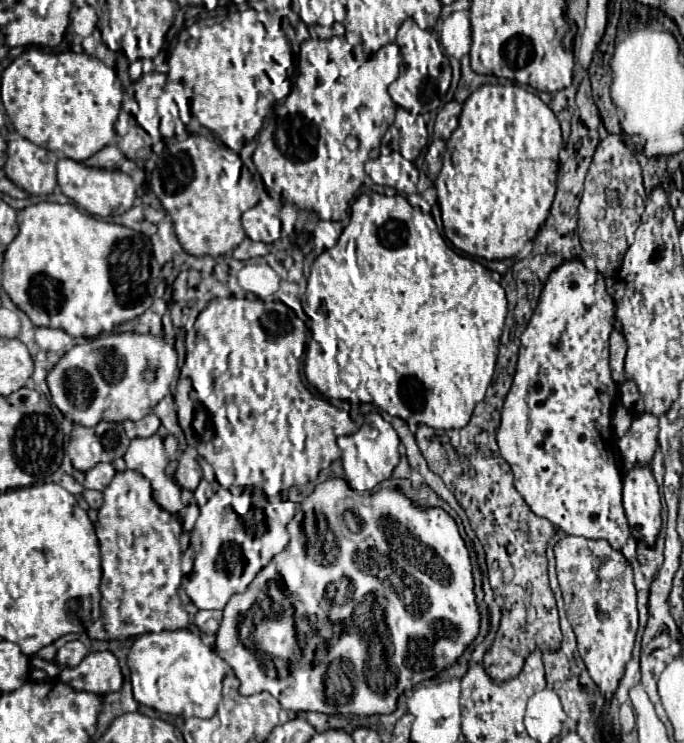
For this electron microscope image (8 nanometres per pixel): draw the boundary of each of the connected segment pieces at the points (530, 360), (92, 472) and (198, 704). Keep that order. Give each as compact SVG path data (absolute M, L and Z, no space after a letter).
M573 259L573 263L563 263L549 275L543 291L539 305L531 317L529 327L521 335L521 349L519 349L519 361L517 361L517 373L513 377L511 391L505 397L505 407L501 411L501 427L497 431L497 443L501 449L501 457L509 463L513 475L515 475L515 489L521 493L521 497L527 501L531 511L539 517L549 519L553 525L563 529L567 535L575 537L587 537L587 539L605 539L613 549L621 551L623 545L629 539L629 525L625 519L625 511L621 505L621 473L617 467L615 459L615 437L611 429L611 409L615 407L617 401L617 385L611 379L611 369L609 369L609 335L613 331L613 297L607 293L603 275L597 271L589 271L581 261Z
M99 463L97 467L93 467L93 469L89 469L89 471L85 473L85 487L87 487L87 489L103 491L103 489L111 483L113 475L115 475L113 465L109 465L109 463Z
M189 629L143 633L129 649L133 695L137 703L186 719L210 719L221 701L221 683L229 665Z

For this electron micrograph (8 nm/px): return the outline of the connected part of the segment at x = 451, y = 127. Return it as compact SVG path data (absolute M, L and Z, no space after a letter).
M449 101L449 103L437 113L437 121L435 121L435 137L439 137L439 139L449 139L449 135L457 129L459 113L461 113L461 103Z

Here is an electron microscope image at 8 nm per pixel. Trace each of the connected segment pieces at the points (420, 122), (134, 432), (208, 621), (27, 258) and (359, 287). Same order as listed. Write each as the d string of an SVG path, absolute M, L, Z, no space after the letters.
M399 107L395 127L401 133L401 155L413 161L429 143L429 133L422 115L414 115Z
M153 413L147 415L145 419L139 419L137 423L133 423L133 421L125 421L123 423L125 433L127 433L129 439L135 439L135 437L151 437L151 435L157 433L159 425L161 425L161 421Z
M197 611L195 625L201 629L201 633L215 633L221 623L221 611Z
M37 203L17 213L19 235L5 251L3 289L37 327L61 327L73 337L109 333L151 307L155 283L151 279L149 237L81 212L73 203Z
M369 191L355 199L355 203L351 205L349 225L343 229L337 245L333 249L327 249L325 253L321 253L315 259L315 263L311 267L311 275L307 279L306 300L305 305L303 303L303 309L312 321L310 331L313 339L309 341L307 351L305 351L303 371L305 371L307 383L313 385L319 393L323 393L327 399L345 400L351 404L373 403L379 409L387 411L389 415L401 417L405 421L415 419L417 423L429 425L433 429L461 429L469 423L475 405L479 401L483 401L485 391L491 385L495 361L498 356L499 337L501 337L501 331L505 325L505 315L508 312L508 302L505 299L503 287L497 281L493 281L491 271L487 267L483 267L479 261L475 261L471 257L459 255L445 243L445 238L441 237L431 211L425 213L420 209L422 205L422 207L425 207L426 204L430 205L423 194L387 197L387 195Z

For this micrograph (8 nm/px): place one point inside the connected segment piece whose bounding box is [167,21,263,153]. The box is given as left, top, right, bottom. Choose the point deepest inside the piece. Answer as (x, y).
(215, 104)

